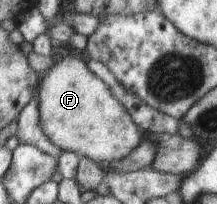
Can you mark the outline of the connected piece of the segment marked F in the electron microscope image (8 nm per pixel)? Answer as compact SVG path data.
M69 56L59 60L41 78L37 96L43 132L63 151L73 152L95 163L111 163L130 156L144 138L144 132L133 121L127 108L81 58Z

